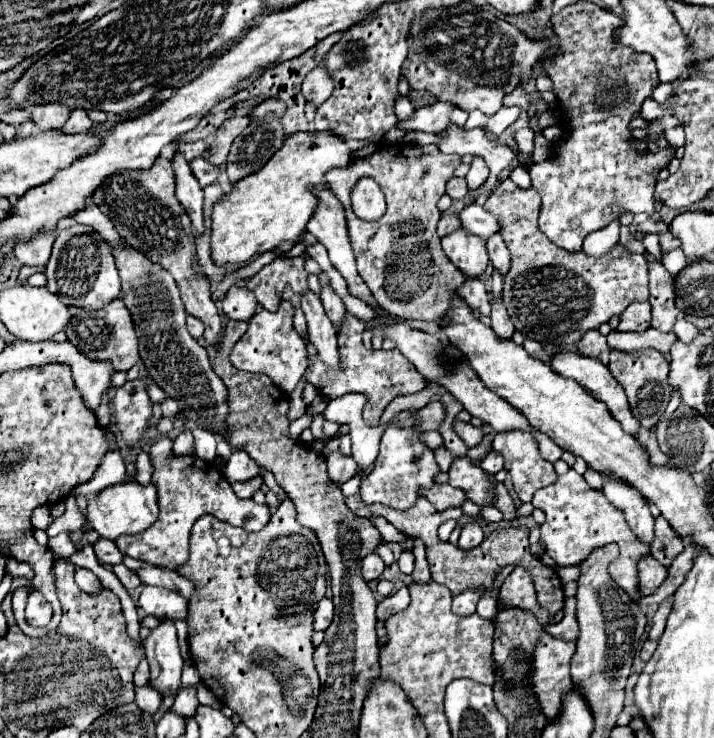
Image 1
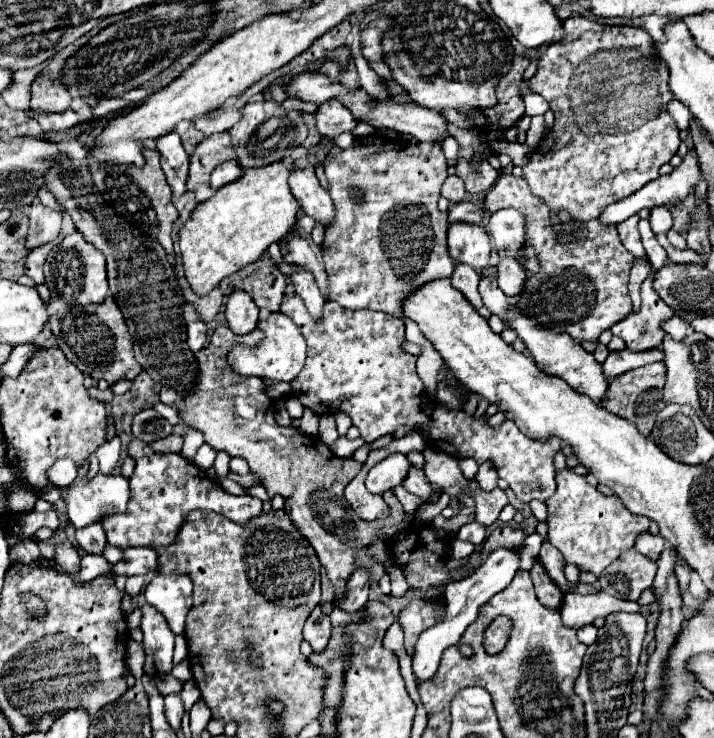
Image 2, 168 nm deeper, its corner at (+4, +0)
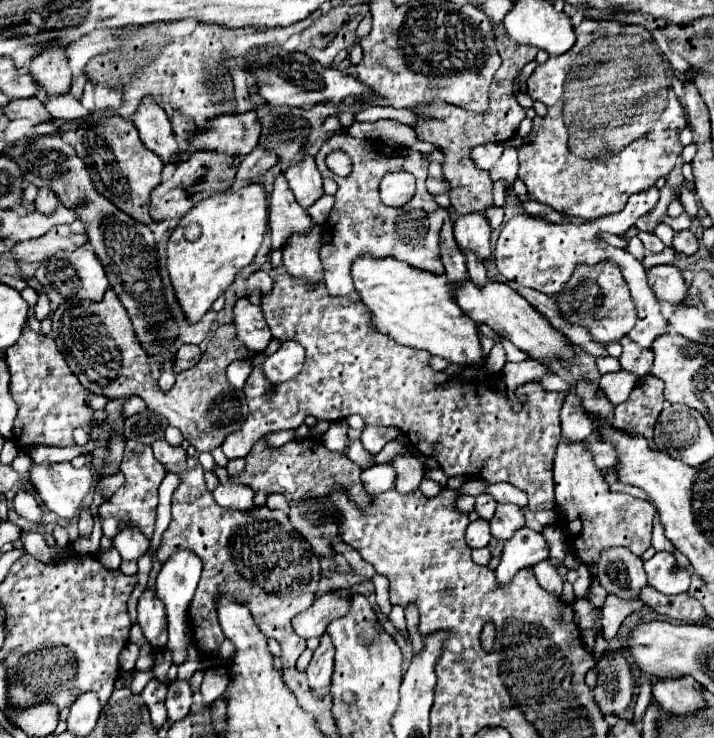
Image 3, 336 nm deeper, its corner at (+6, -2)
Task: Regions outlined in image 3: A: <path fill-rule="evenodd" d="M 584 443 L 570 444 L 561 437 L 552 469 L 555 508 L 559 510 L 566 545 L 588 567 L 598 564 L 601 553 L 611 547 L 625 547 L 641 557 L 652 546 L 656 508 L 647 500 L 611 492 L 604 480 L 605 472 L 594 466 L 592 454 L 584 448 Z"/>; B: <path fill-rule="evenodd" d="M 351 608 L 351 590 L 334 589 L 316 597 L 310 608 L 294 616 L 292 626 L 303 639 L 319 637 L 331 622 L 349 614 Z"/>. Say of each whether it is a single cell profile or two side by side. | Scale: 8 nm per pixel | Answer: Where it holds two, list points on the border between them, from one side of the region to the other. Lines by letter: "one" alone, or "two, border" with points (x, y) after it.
A: one
B: one

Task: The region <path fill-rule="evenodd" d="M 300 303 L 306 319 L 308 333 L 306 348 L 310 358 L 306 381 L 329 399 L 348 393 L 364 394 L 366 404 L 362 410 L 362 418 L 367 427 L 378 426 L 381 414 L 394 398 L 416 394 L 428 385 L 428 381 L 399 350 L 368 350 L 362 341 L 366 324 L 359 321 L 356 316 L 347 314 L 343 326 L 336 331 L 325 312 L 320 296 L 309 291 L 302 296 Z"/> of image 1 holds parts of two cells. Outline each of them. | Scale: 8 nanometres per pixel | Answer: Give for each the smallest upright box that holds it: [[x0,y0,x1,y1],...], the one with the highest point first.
[[300,291,339,367],[306,314,428,427]]

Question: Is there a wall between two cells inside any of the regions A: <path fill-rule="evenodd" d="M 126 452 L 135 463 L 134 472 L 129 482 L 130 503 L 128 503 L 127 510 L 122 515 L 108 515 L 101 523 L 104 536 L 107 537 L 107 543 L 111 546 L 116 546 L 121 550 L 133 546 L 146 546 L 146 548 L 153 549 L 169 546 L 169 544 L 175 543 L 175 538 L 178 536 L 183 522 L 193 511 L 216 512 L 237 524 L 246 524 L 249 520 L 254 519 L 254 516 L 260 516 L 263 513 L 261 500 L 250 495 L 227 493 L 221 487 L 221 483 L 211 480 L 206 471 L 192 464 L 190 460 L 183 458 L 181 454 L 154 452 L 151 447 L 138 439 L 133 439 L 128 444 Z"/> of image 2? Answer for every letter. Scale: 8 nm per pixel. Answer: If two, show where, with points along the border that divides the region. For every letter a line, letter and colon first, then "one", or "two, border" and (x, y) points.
A: one

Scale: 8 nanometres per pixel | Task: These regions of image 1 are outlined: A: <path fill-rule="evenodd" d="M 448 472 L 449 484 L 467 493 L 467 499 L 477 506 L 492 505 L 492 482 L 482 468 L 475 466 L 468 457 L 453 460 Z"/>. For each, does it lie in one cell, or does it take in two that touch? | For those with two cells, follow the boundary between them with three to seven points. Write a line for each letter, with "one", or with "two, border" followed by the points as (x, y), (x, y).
A: one

